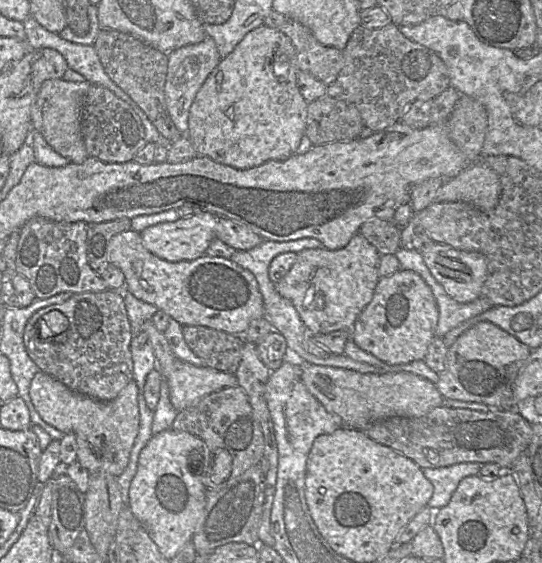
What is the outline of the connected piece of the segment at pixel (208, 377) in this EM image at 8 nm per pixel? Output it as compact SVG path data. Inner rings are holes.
M152 320L145 321L141 331L148 335L148 342L151 344L155 355L155 369L168 383L171 404L178 412L212 392L238 385L235 374L222 372L208 366L194 366L178 359L173 354L166 337L157 330Z

